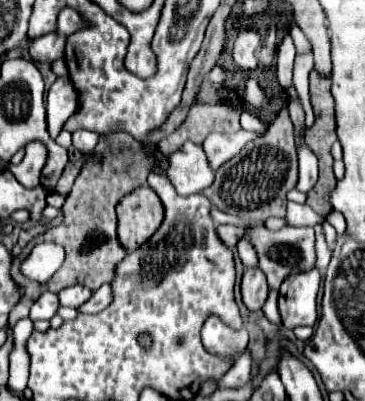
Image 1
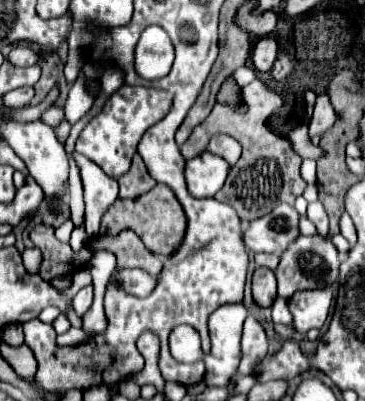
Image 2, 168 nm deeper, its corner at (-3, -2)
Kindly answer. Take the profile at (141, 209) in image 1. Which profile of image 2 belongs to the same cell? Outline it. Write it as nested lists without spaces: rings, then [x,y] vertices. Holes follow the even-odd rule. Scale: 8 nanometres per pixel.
[[[158,183],[156,191],[148,191],[136,199],[118,199],[102,217],[102,233],[118,235],[124,229],[132,229],[134,233],[140,235],[144,245],[152,249],[154,255],[168,257],[180,247],[186,235],[186,221],[188,219],[184,215],[184,209],[176,195],[172,193],[172,189]]]

